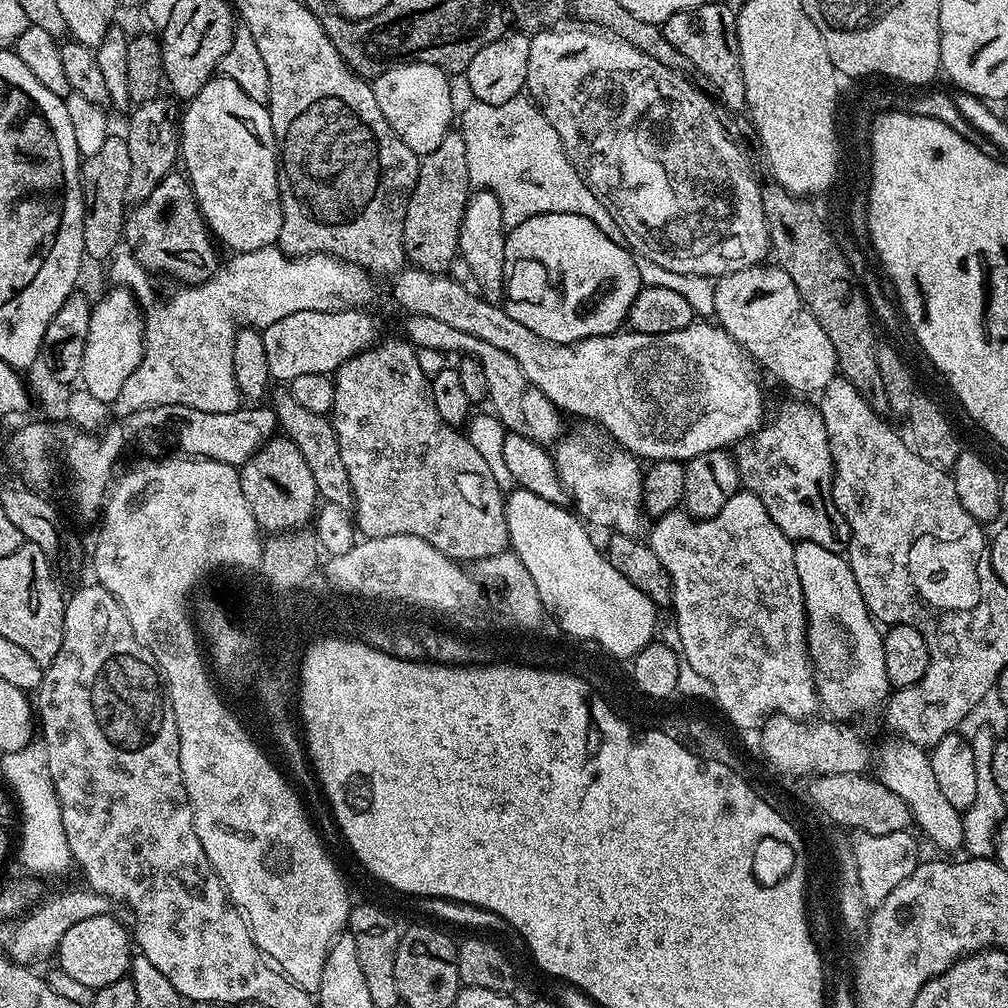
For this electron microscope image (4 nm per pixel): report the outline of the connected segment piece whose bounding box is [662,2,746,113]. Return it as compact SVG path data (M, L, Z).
M706 2L697 8L687 8L674 14L663 25L666 38L670 38L670 46L676 47L679 53L686 54L713 86L713 93L718 96L719 103L726 105L734 112L743 113L746 108L746 82L742 78L742 62L738 50L738 34L736 33L736 12L724 4Z

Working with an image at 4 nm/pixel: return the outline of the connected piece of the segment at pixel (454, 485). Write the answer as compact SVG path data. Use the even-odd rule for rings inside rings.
M381 339L375 346L350 358L336 369L334 373L334 406L330 419L334 426L334 434L338 434L338 446L342 446L342 462L346 466L346 474L350 474L350 486L354 501L354 522L361 537L385 538L387 535L417 535L425 539L442 554L457 562L475 562L485 560L494 554L505 551L509 547L508 527L504 513L505 493L498 486L494 474L490 474L490 466L482 459L482 454L470 446L467 435L459 427L446 423L442 414L438 414L438 406L434 406L430 377L418 366L417 349L409 344L407 339Z

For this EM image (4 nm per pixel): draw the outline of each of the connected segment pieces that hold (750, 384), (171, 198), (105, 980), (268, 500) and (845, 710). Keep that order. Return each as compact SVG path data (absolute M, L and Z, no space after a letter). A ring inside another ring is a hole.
M408 266L397 272L391 281L391 284L393 283L392 296L405 308L405 313L425 316L426 318L438 318L438 322L446 322L449 326L454 326L466 334L474 334L474 338L481 339L482 342L490 342L491 345L501 350L506 350L506 353L510 354L510 357L518 362L522 374L546 396L549 402L556 405L558 409L563 410L565 413L573 412L574 415L580 416L576 418L579 418L581 421L595 422L607 435L611 436L620 447L625 448L625 450L632 453L633 456L639 458L641 461L679 460L681 462L687 462L693 460L698 454L706 454L710 450L718 450L719 448L727 449L729 446L735 446L739 444L741 440L744 440L745 437L752 435L757 428L765 423L764 392L760 389L759 382L756 381L757 369L754 367L753 361L750 359L748 353L741 348L740 344L734 342L730 338L730 334L726 334L724 329L715 323L693 322L689 328L670 330L670 334L642 334L641 332L633 332L631 330L621 330L613 332L610 336L591 336L590 338L579 340L573 344L559 344L558 342L550 342L546 338L534 334L534 330L530 330L527 326L522 326L522 322L514 322L514 318L510 318L510 314L505 312L501 305L486 302L483 296L466 290L466 286L459 279L451 280L450 277L451 275L448 274L427 272L415 266Z
M174 170L162 178L162 182L154 186L150 198L139 201L133 208L136 209L133 212L131 209L124 221L124 240L130 255L149 273L173 276L184 286L200 284L216 273L217 245L205 225L204 215L200 213L192 184L183 171Z
M105 914L98 918L86 918L82 922L74 922L70 930L62 937L54 956L60 969L82 982L82 986L90 986L94 990L102 986L110 986L110 982L125 979L128 967L132 964L134 944L130 939L130 932L123 928L112 914Z
M280 434L260 445L260 449L245 464L239 465L242 494L246 494L246 506L250 506L250 514L254 514L257 525L265 533L279 534L299 530L313 519L318 508L318 493L314 486L314 477L310 475L310 466L306 466L306 458L298 451L298 446L287 436Z
M799 541L793 547L794 570L798 570L798 582L802 586L802 598L804 599L804 617L808 625L806 626L806 642L808 643L808 661L812 663L812 681L816 687L816 699L819 707L829 712L831 719L836 722L848 722L851 716L860 716L863 712L868 712L871 708L879 709L887 701L890 695L890 685L886 678L886 658L884 657L884 637L877 621L869 612L862 594L858 590L858 582L854 582L854 574L850 570L847 559L841 553L825 550L824 547L818 546L815 542Z

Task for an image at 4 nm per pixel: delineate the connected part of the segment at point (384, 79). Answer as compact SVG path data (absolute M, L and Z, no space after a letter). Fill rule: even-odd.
M397 62L385 67L371 81L374 98L378 98L378 107L382 109L382 118L390 122L394 134L414 150L414 154L423 158L430 150L438 150L442 138L453 127L452 84L449 73L438 66L426 62Z

